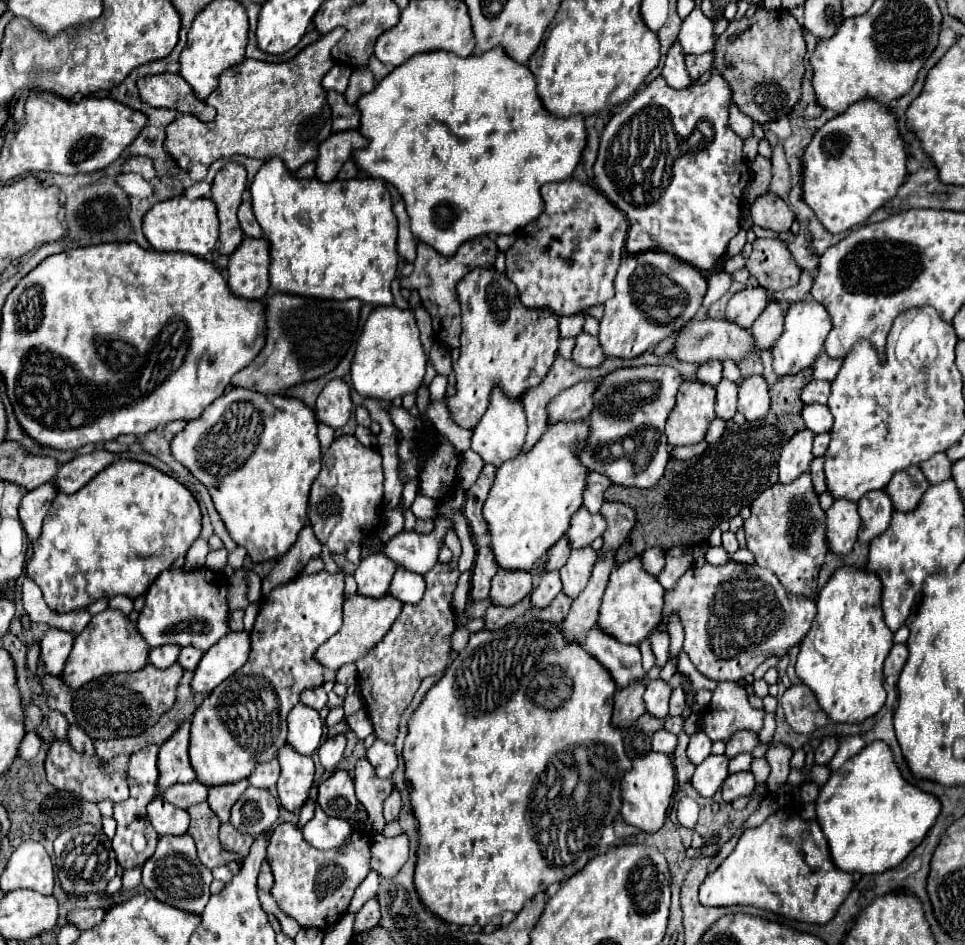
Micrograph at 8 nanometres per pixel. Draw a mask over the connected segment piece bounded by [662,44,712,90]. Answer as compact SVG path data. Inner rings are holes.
M674 44L664 60L664 70L662 70L662 78L666 80L666 84L670 88L688 88L692 84L703 84L707 82L712 74L712 70L706 72L697 81L690 80L688 78L688 72L686 72L686 66L684 66L684 54L680 50L678 44Z

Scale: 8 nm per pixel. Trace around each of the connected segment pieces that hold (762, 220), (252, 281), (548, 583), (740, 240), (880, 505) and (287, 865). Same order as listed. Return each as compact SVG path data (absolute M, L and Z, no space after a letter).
M764 194L764 196L760 196L752 204L750 216L752 216L752 222L756 226L766 228L766 230L772 230L776 234L788 232L790 226L792 226L792 222L794 222L792 210L776 194Z
M244 238L228 262L228 288L244 300L262 300L268 292L270 246L264 238Z
M546 572L538 584L538 588L530 596L530 604L538 610L544 610L558 594L562 592L562 582L558 572Z
M741 228L738 234L730 240L726 252L728 252L728 256L736 256L736 254L740 254L744 250L744 246L746 246L746 231Z
M884 490L868 492L858 502L858 514L862 518L862 524L860 524L860 530L858 530L858 542L868 544L876 536L880 536L890 524L892 504L890 504L888 494Z
M290 822L278 824L272 830L266 856L274 874L272 896L278 900L280 908L288 916L292 916L302 928L332 928L346 912L354 890L370 872L368 846L370 838L354 832L352 842L348 842L344 850L316 850L304 840L300 826Z

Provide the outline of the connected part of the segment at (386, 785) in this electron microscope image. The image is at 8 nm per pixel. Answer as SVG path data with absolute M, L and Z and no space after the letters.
M360 758L356 764L356 796L360 804L368 810L368 828L374 834L380 834L384 828L384 814L382 804L384 798L392 794L392 780L390 778L378 778L366 758Z

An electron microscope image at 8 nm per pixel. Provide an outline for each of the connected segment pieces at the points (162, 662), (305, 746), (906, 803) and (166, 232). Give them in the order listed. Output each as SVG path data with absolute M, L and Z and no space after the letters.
M166 644L166 646L158 646L150 650L150 664L154 664L156 668L168 668L176 662L180 648L174 644Z
M298 704L288 714L288 746L298 754L310 756L322 738L322 722L316 710Z
M872 742L862 748L860 754L850 758L840 770L832 772L828 782L820 786L816 798L816 820L826 836L832 862L842 872L860 872L860 874L880 874L890 868L896 868L926 836L936 816L940 814L940 802L908 784L898 766L894 764L892 752L884 742Z
M174 196L164 202L156 202L144 216L142 230L146 240L158 252L188 252L204 258L218 240L218 214L216 206L208 198L188 200L186 196Z

